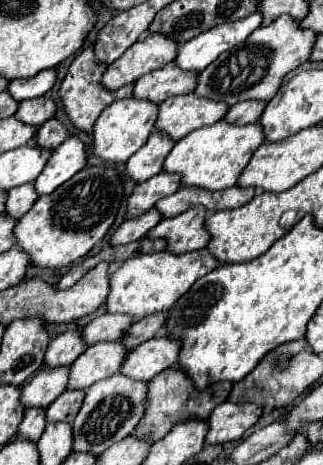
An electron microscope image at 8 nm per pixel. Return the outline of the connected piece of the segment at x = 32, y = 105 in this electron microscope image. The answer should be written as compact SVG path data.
M42 95L38 99L22 101L16 111L16 119L20 119L22 123L28 123L28 125L42 125L54 117L56 109L58 109L58 103L52 97Z

